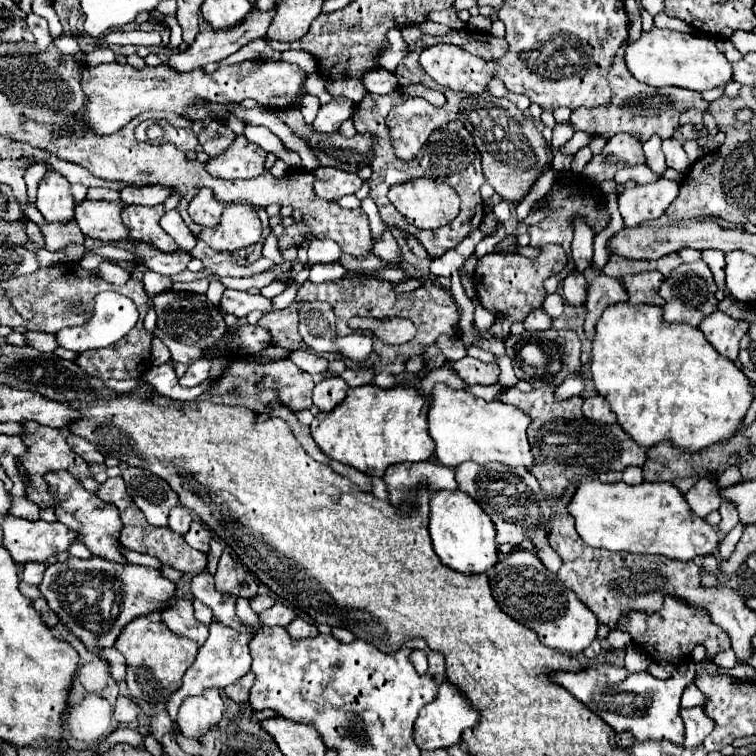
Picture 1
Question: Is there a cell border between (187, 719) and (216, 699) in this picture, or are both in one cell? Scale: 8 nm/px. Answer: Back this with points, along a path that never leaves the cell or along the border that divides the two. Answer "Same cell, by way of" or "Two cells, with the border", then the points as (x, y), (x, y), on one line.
Same cell, by way of (189, 718)

